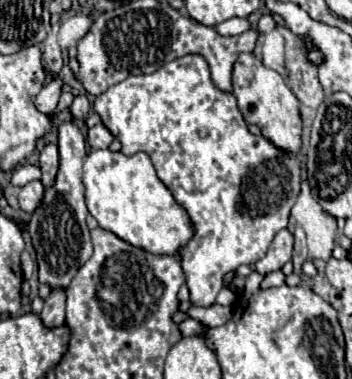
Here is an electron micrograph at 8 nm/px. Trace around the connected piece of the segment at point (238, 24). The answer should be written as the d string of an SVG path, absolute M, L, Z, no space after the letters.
M230 18L230 20L222 22L222 24L218 24L216 26L216 32L220 36L236 36L236 34L246 32L248 28L250 28L250 22L248 20L244 20L244 18Z

